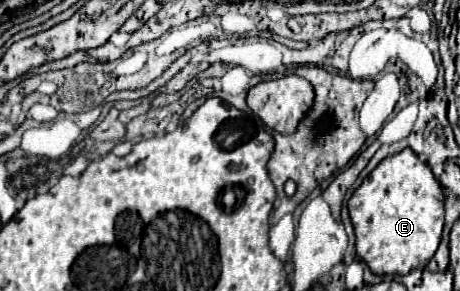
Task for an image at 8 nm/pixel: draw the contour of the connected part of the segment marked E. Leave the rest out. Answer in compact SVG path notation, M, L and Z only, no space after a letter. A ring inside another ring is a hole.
M407 147L397 155L383 159L359 185L359 189L349 199L349 215L357 235L357 255L369 265L375 275L407 275L413 269L421 269L435 255L441 229L444 227L444 195L439 181L433 177L433 171L427 163L419 161L419 157Z

